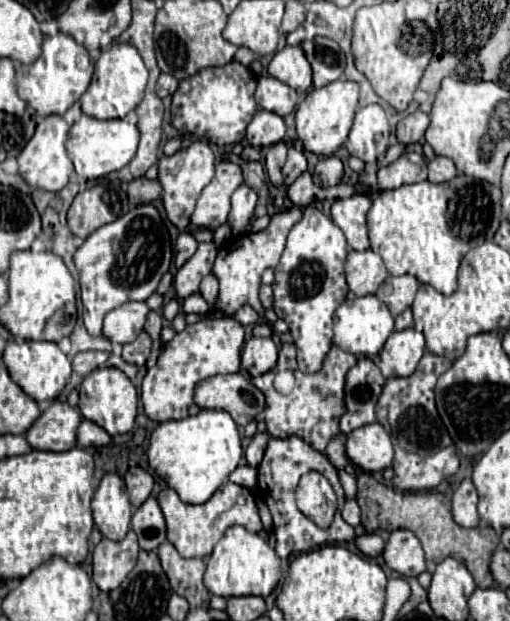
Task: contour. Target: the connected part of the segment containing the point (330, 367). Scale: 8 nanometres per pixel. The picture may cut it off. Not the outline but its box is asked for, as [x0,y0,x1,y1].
[252,344,356,452]

